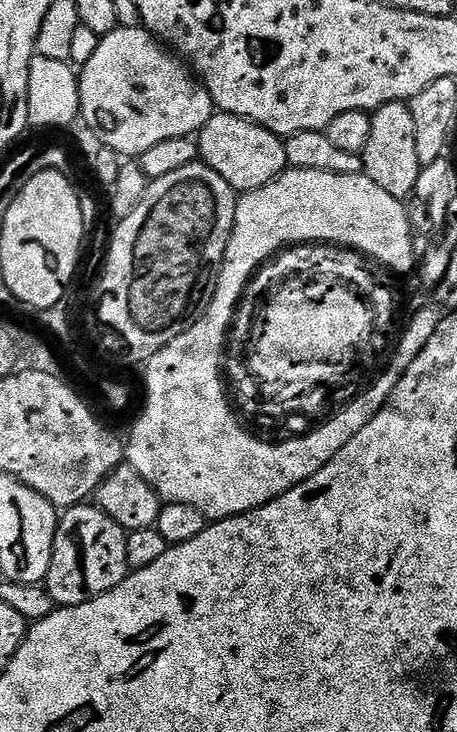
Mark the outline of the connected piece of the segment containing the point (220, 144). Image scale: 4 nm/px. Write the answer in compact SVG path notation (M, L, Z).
M217 111L198 133L199 159L213 168L237 193L253 192L281 176L288 168L284 140L252 120Z

